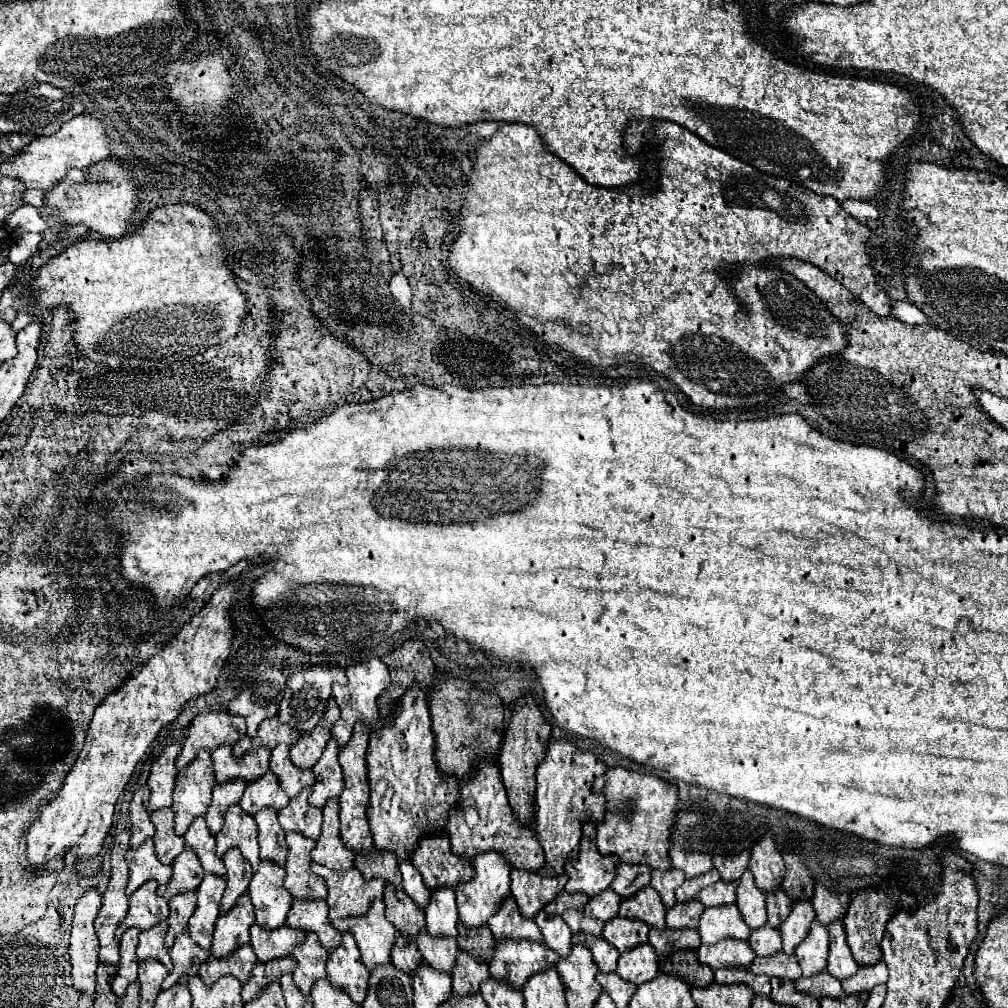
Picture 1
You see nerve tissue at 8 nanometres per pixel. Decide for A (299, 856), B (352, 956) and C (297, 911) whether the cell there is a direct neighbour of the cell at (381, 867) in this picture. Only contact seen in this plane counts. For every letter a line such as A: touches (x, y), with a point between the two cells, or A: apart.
A: apart
B: apart
C: apart

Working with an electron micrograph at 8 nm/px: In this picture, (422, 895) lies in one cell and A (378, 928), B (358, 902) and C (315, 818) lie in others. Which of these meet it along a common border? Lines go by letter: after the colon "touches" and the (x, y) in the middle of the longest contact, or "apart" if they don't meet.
A: apart
B: apart
C: apart

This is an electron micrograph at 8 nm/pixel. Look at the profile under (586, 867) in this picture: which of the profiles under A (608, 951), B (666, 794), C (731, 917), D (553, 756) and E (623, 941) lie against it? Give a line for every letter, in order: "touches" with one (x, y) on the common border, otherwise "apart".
A: apart
B: touches (605, 855)
C: apart
D: touches (573, 858)
E: apart

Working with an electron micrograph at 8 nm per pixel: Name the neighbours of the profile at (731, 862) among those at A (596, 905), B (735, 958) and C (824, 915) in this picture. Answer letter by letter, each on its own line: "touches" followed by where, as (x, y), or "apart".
A: apart
B: apart
C: apart

